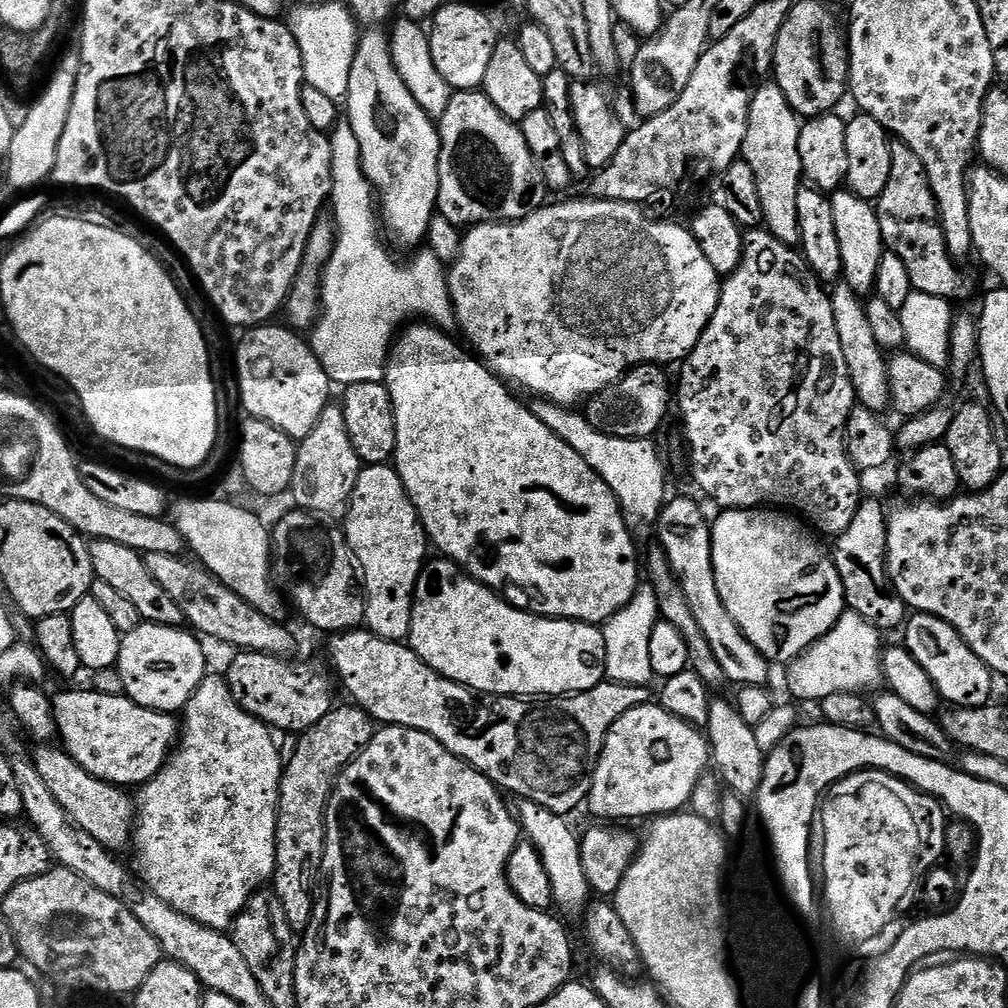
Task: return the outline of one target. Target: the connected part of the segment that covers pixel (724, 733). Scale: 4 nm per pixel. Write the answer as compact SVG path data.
M716 698L713 699L710 706L706 735L710 760L723 787L746 802L751 801L756 796L758 786L762 782L766 759L766 753L762 750L762 746L758 746L755 727L742 719L742 714L738 714L735 703L731 699L719 700Z

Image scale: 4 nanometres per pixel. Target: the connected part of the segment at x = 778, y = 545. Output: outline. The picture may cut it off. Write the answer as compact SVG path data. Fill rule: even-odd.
M768 506L763 508L730 508L721 511L719 515L720 517L716 521L714 519L711 521L710 527L712 530L712 565L714 566L714 574L718 582L718 594L722 598L722 606L726 606L730 618L734 618L734 622L742 630L744 637L754 646L754 650L762 653L773 665L787 665L789 662L795 660L797 656L802 655L818 638L825 636L846 610L844 591L842 590L842 578L838 574L836 563L833 562L829 549L827 547L824 549L815 540L817 537L809 531L805 521L797 518L795 515L789 514L787 511L773 510Z

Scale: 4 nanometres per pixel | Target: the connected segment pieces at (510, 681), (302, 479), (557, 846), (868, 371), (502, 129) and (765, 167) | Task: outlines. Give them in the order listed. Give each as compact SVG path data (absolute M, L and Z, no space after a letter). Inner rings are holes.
M447 558L429 559L420 571L412 602L412 628L407 643L438 674L464 684L477 694L551 698L570 696L573 692L594 690L605 683L606 642L603 631L579 620L535 616L507 604L493 589L473 580L467 571Z
M330 402L322 410L318 426L298 444L290 489L290 496L296 499L295 507L332 522L343 521L348 515L348 503L352 500L361 467L350 434L346 434L344 409L339 403Z
M520 800L520 812L518 808L518 819L523 835L526 837L527 843L534 845L540 852L540 857L544 863L544 869L548 875L548 881L552 887L552 898L555 907L560 908L577 908L583 910L590 903L590 889L586 878L586 873L582 866L582 854L580 853L581 837L575 832L570 825L567 824L565 817L559 812L551 812L546 810L546 806L538 806L538 802L530 802L529 800Z
M843 282L837 283L831 289L830 299L834 310L834 322L838 330L838 343L842 346L842 355L846 357L846 370L850 370L850 378L856 391L859 407L881 414L887 413L892 403L888 381L888 360L885 349L880 348L874 339L870 321L866 319L865 301Z
M483 90L471 92L453 91L446 112L438 117L440 130L440 185L436 207L439 215L458 226L473 224L498 224L515 222L534 214L544 207L550 193L544 187L544 179L522 138L517 121L506 118Z
M768 82L751 93L749 124L742 158L754 172L758 198L762 198L763 227L783 244L799 245L798 190L802 186L803 168L798 150L801 117L786 102L786 94L774 82Z

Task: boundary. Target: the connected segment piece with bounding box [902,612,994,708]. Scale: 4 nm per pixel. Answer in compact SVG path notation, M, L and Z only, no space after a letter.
M917 612L907 617L903 632L903 647L916 659L918 666L922 666L922 670L930 674L941 701L949 700L949 705L958 708L982 708L993 699L994 673L984 665L982 658L978 658L978 654L974 654L974 650L970 650L970 646L966 646L954 626L942 622L942 618Z

